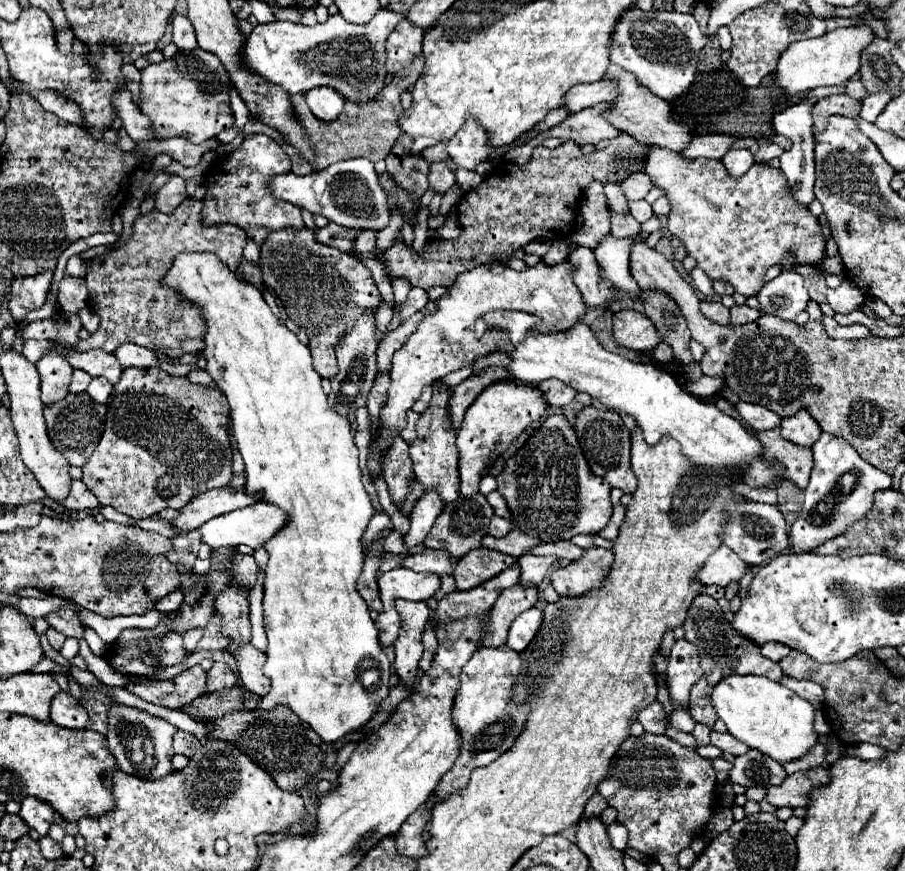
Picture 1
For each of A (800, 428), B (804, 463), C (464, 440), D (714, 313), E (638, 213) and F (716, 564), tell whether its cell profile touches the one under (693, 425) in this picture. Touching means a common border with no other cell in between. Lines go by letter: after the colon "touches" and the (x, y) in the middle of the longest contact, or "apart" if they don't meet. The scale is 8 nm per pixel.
A: apart
B: touches (771, 457)
C: touches (523, 383)
D: apart
E: apart
F: apart

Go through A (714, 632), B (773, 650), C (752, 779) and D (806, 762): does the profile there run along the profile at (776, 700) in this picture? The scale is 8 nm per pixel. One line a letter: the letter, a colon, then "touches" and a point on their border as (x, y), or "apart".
A: touches (748, 674)
B: apart
C: touches (766, 755)
D: touches (801, 755)

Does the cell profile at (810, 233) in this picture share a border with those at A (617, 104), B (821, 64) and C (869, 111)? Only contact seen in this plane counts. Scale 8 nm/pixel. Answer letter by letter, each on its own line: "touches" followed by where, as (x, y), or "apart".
A: touches (663, 147)
B: apart
C: apart

